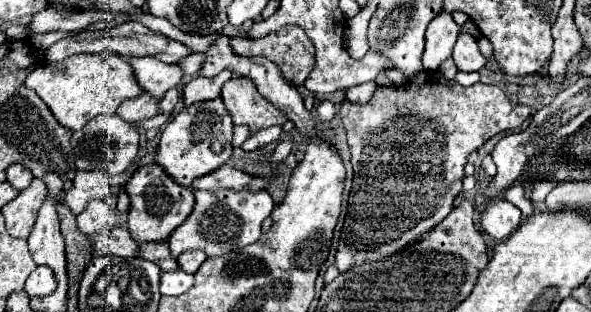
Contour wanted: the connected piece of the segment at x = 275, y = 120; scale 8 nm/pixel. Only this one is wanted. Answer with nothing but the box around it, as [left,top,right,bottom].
[222,78,286,130]

